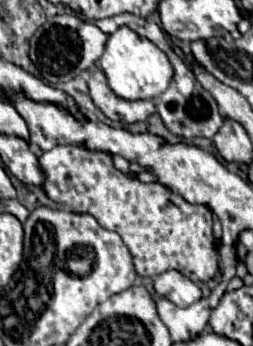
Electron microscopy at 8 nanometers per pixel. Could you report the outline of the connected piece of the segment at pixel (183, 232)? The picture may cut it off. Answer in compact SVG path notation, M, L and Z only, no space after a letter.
M57 145L39 157L47 173L43 189L49 199L77 213L93 215L101 227L117 231L133 255L141 277L155 277L177 269L191 281L209 281L217 273L217 249L213 247L213 215L203 205L191 205L161 183L141 183L117 171L107 153L77 145Z

